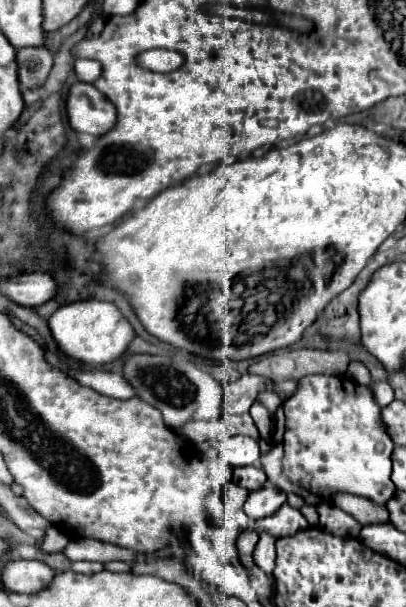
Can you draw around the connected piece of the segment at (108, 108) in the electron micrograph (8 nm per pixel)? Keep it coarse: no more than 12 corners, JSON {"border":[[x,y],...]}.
{"border":[[87,82],[67,96],[69,124],[101,136],[115,124],[115,106]]}

